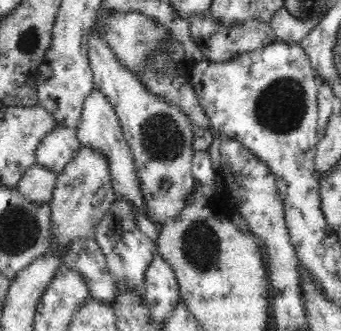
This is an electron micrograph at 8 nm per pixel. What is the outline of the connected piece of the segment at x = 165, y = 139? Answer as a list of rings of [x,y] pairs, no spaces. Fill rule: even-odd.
[[[95,30],[88,41],[89,65],[93,71],[95,86],[106,95],[119,117],[129,150],[135,159],[135,168],[140,191],[147,212],[145,216],[162,226],[175,218],[184,209],[188,194],[195,188],[191,170],[194,150],[193,123],[180,108],[156,98],[116,58],[109,44]]]

